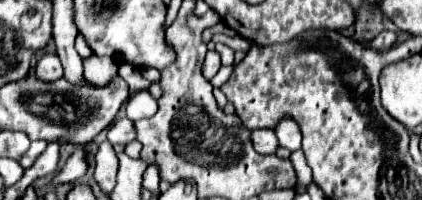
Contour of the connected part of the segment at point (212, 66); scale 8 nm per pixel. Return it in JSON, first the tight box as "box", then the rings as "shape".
{"box":[202,50,222,80],"shape":[[[210,50],[210,52],[206,54],[204,66],[202,66],[202,68],[204,68],[204,72],[202,72],[202,74],[210,80],[210,78],[220,70],[220,66],[222,66],[222,64],[220,64],[220,54],[218,54],[216,50]]]}

